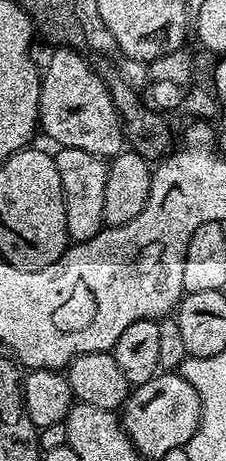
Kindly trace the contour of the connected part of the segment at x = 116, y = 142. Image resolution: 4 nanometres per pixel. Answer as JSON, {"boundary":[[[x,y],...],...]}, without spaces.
{"boundary":[[[56,49],[48,59],[48,64],[42,67],[40,81],[40,117],[38,127],[45,131],[56,142],[57,148],[69,147],[70,149],[86,149],[86,153],[94,153],[101,157],[119,155],[125,150],[124,131],[120,128],[120,115],[116,112],[116,106],[112,100],[112,94],[100,77],[99,70],[91,67],[80,56],[76,49]]]}

